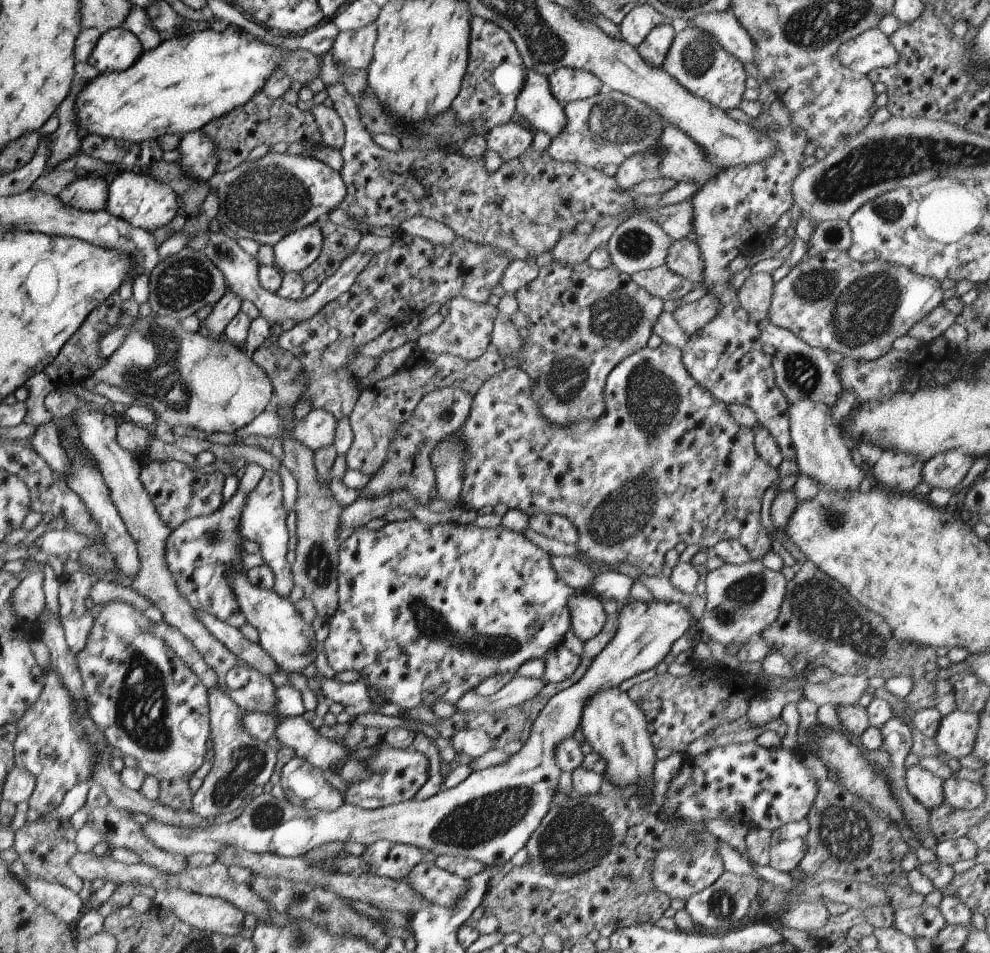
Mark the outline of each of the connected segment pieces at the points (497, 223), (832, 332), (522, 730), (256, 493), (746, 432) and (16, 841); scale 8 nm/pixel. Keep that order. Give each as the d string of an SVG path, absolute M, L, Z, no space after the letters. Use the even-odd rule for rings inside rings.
M340 82L324 86L327 98L332 100L332 109L339 115L344 126L344 143L338 150L343 164L339 174L346 186L346 193L337 208L351 218L351 222L363 224L365 228L377 226L398 226L403 220L421 215L436 220L453 230L459 240L468 240L473 244L489 246L501 250L509 262L537 258L539 254L548 252L559 242L559 238L571 234L579 222L590 222L592 225L601 218L620 216L626 219L632 216L643 216L659 224L659 228L672 240L685 238L692 231L691 212L693 206L689 199L661 207L633 208L633 194L619 190L614 177L605 175L595 168L583 166L577 162L557 162L549 158L547 150L541 154L529 146L521 156L513 160L502 161L494 172L488 172L483 166L482 156L464 157L457 153L455 146L436 148L427 151L401 150L387 151L379 147L359 120L356 104L352 96L347 94Z
M829 250L829 252L823 252L823 254L817 254L813 258L802 257L789 272L773 285L773 296L771 296L770 305L768 308L767 320L771 322L773 326L785 329L796 337L799 337L805 344L809 346L821 348L821 350L831 350L842 354L844 358L852 358L853 360L868 361L875 360L883 354L887 354L891 350L893 341L900 336L906 335L909 332L911 326L913 326L919 320L926 318L927 313L933 310L937 305L942 302L941 299L942 290L940 282L934 278L924 277L905 268L898 264L891 262L885 262L880 260L874 260L865 263L859 263L847 256L845 250Z
M582 658L578 667L575 669L573 674L569 676L569 678L561 680L561 682L544 683L539 692L537 692L531 700L506 708L504 711L490 713L487 715L487 720L485 720L482 730L492 738L491 748L488 751L501 750L501 752L503 752L503 754L507 754L507 756L517 752L517 750L525 744L525 741L529 736L532 722L540 713L541 708L545 706L545 703L549 700L549 698L551 698L551 696L555 696L557 692L564 690L577 682L577 680L579 680L579 678L581 678L581 676L585 673L586 669L591 664L591 661L592 660L587 660L587 658Z
M263 473L257 481L255 488L245 498L243 510L239 514L239 524L237 530L244 540L251 540L259 546L259 551L263 562L274 574L272 590L281 598L288 598L293 588L290 564L285 560L287 552L287 528L285 526L285 516L288 512L283 509L283 494L281 494L281 481L278 474Z
M660 343L654 349L646 345L623 358L617 366L607 375L602 397L605 406L603 414L598 419L583 420L569 424L569 426L555 426L549 424L539 408L535 406L531 398L531 380L525 372L518 368L504 368L502 371L487 378L481 388L475 392L475 398L471 401L469 414L458 430L453 433L457 442L465 448L463 450L464 478L459 493L459 504L469 510L479 510L485 506L492 508L496 504L504 504L508 509L521 510L528 517L536 514L556 514L566 518L577 532L576 548L589 559L608 563L609 565L628 563L631 567L647 576L660 576L663 570L663 556L667 550L671 550L677 542L685 545L695 544L699 548L708 550L720 540L735 539L749 554L751 561L761 560L767 552L771 551L771 538L767 530L759 521L759 506L763 493L769 486L778 484L780 476L777 469L763 462L754 448L754 434L752 429L739 426L727 412L727 405L721 401L715 401L712 394L699 386L683 366L680 350L677 346Z
M37 820L14 831L13 848L26 870L27 878L41 879L45 882L60 884L73 892L81 890L82 880L69 868L69 860L76 851L74 834L76 830L71 827L69 821L50 820L43 822Z

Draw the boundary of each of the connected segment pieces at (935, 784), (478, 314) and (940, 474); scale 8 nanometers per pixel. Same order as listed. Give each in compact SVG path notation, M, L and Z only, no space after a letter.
M919 765L907 768L904 773L904 785L907 792L925 810L935 810L944 803L942 788L944 780L934 776L930 771L921 768Z
M455 296L447 302L447 315L444 321L433 332L418 336L415 341L417 348L429 350L432 354L447 353L465 361L481 356L490 348L490 334L492 322L498 310L487 303L471 302L467 298Z
M961 449L936 454L922 463L920 481L931 489L952 490L971 466L973 458Z

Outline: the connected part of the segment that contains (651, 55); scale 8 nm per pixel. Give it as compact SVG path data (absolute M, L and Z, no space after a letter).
M669 22L659 24L643 38L643 42L636 48L637 54L649 66L662 68L661 64L665 60L665 54L669 50L671 42L673 42L673 36L675 36L675 32Z

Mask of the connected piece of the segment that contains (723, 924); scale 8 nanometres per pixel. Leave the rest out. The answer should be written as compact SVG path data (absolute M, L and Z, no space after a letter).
M723 871L721 876L711 884L698 892L690 896L684 904L684 909L689 918L698 924L701 928L707 928L707 930L727 930L731 929L732 926L736 925L747 912L749 903L753 898L757 898L759 880L757 876L741 876L729 871Z

